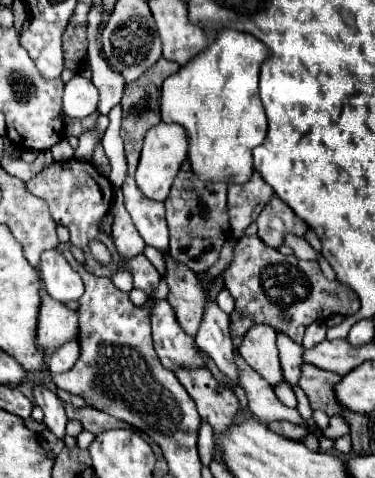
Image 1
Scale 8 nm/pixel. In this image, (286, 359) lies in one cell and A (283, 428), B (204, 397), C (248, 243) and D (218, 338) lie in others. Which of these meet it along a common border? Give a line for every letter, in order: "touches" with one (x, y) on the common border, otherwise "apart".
A: apart
B: apart
C: touches (289, 336)
D: apart

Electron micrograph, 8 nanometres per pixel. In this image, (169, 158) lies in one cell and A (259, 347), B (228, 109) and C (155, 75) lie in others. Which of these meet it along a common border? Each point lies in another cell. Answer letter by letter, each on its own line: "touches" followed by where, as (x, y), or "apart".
A: apart
B: touches (184, 129)
C: touches (142, 146)

